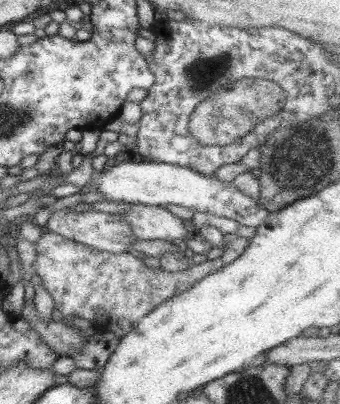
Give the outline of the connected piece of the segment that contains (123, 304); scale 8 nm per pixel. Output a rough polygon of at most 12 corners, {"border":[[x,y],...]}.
{"border":[[44,231],[34,269],[61,318],[121,338],[234,261],[169,272]]}

